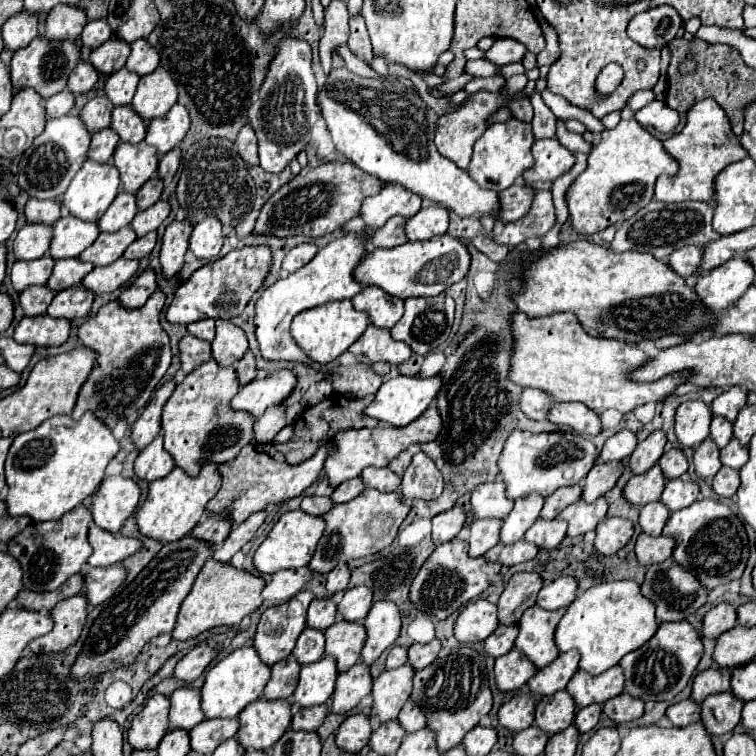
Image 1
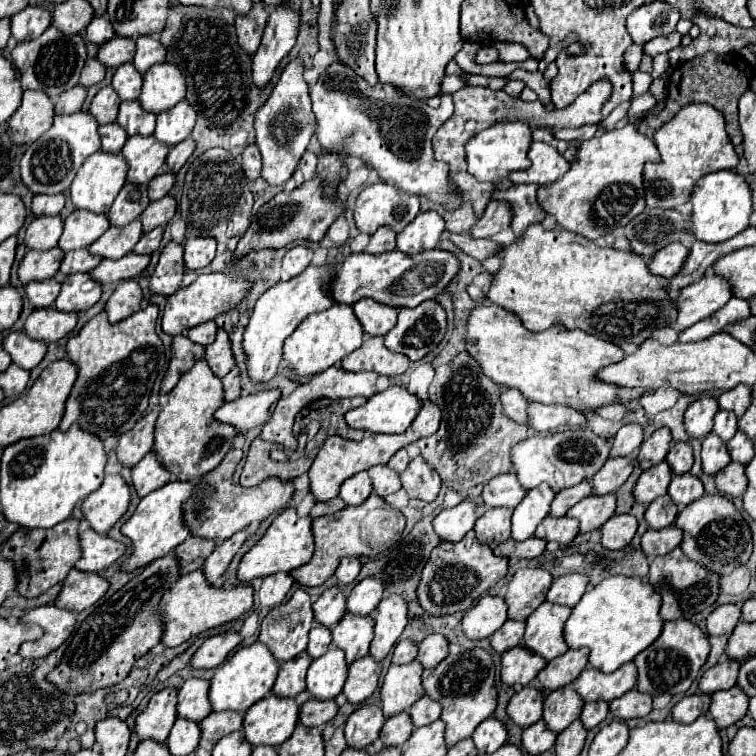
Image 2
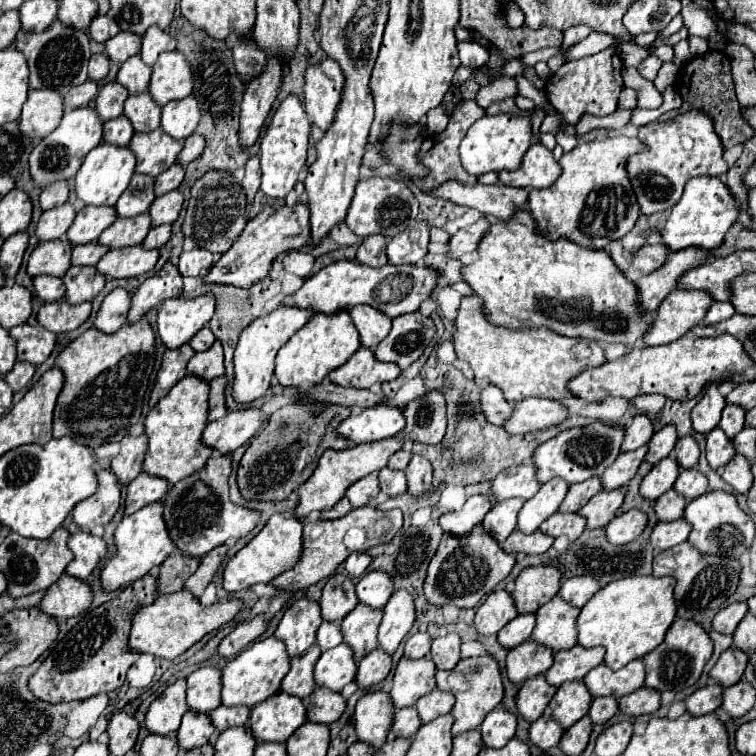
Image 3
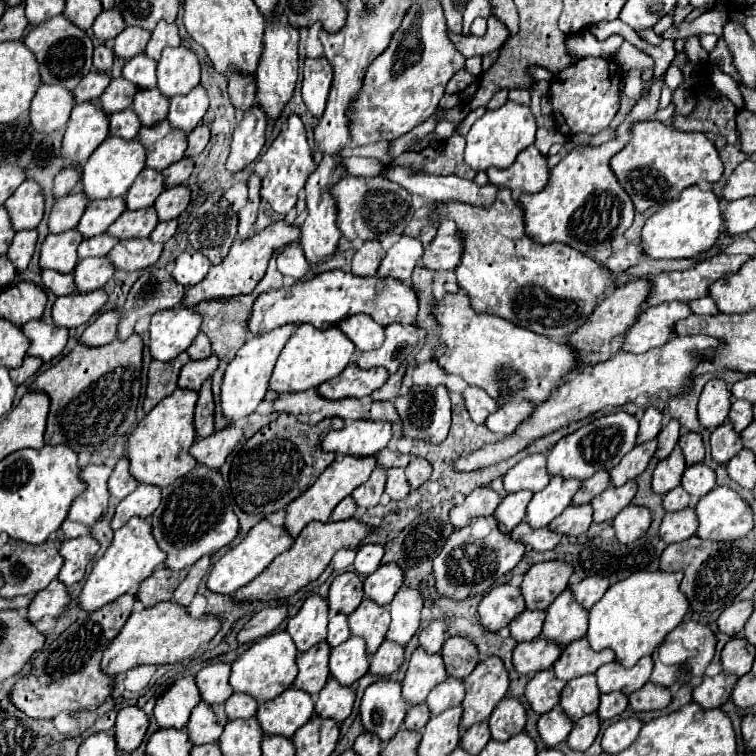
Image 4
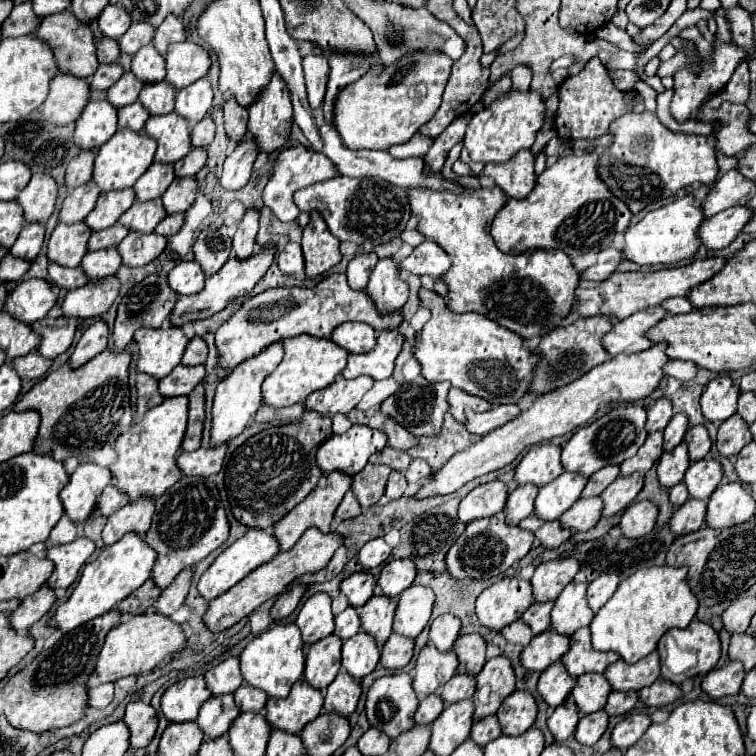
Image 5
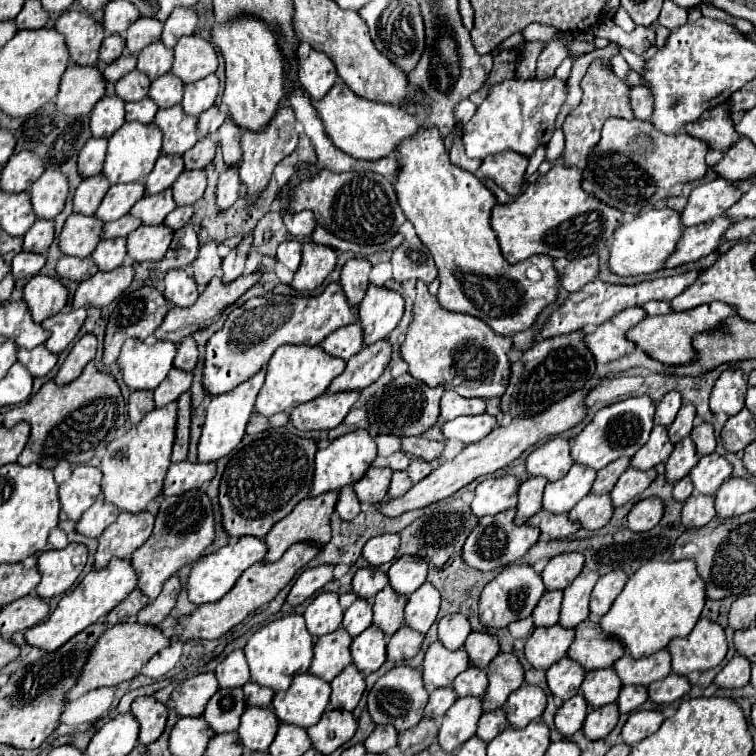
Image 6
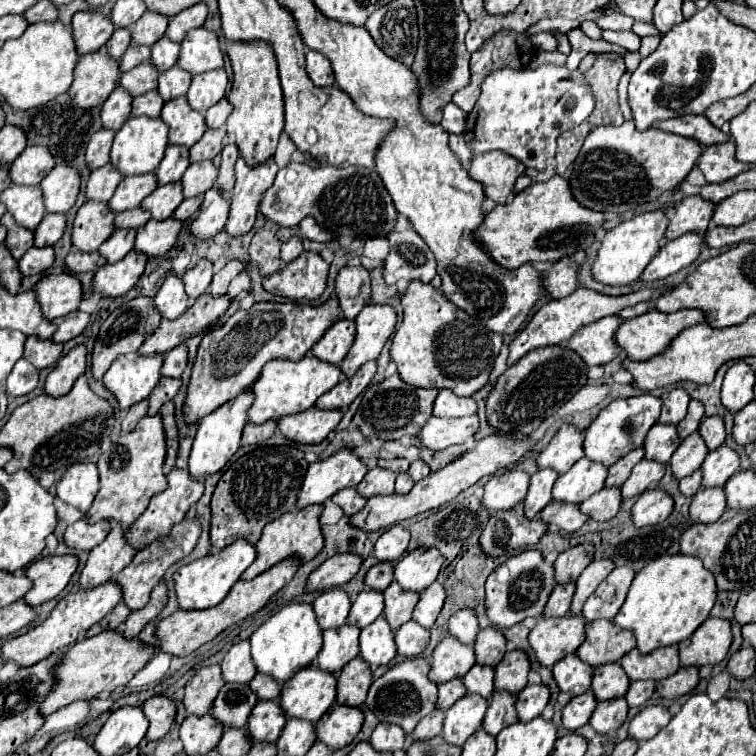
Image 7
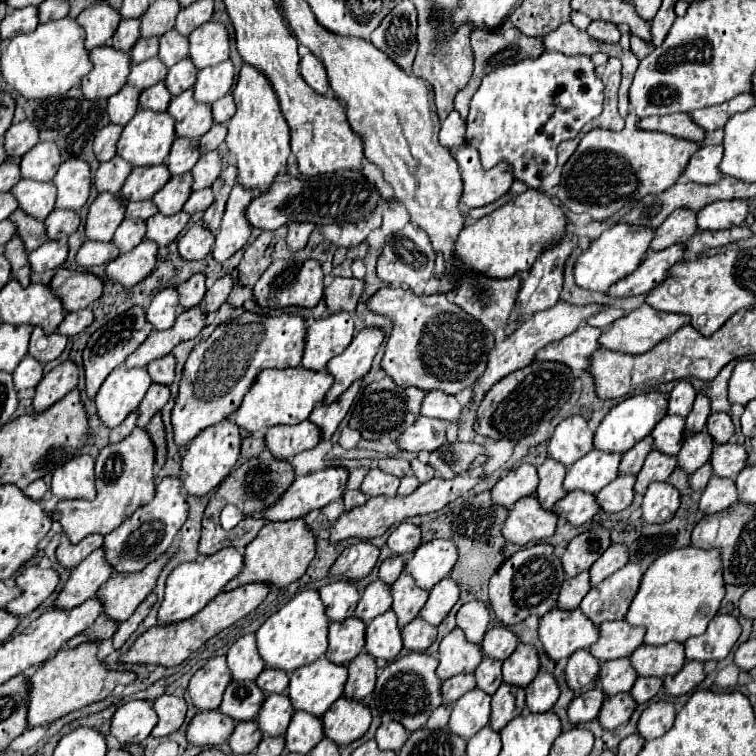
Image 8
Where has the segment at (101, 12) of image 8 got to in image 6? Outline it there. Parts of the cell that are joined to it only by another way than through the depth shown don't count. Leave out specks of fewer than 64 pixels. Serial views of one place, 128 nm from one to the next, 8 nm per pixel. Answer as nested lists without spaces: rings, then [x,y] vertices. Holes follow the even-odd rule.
[[[68,10],[56,20],[54,30],[64,36],[72,64],[78,66],[96,64],[98,48],[104,40],[104,28],[100,22],[92,20],[84,12]]]

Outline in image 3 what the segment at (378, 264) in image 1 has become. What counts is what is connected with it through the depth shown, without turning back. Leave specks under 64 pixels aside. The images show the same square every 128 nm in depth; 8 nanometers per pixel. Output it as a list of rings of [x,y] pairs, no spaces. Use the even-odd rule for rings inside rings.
[[[356,258],[338,260],[324,266],[320,272],[312,274],[294,296],[288,296],[284,300],[284,304],[298,304],[300,308],[312,306],[314,312],[322,312],[322,314],[334,314],[340,310],[352,310],[358,304],[370,304],[380,312],[388,314],[390,318],[396,318],[400,314],[418,310],[420,304],[430,298],[438,280],[440,280],[440,272],[430,266],[386,264],[382,268],[372,268],[358,262]]]

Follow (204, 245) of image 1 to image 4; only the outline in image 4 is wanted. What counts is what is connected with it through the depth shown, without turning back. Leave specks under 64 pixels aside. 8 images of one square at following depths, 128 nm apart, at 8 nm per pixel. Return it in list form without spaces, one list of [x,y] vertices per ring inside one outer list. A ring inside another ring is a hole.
[[[182,252],[176,258],[176,268],[172,272],[174,280],[180,282],[182,286],[194,286],[198,284],[210,270],[210,260],[206,256],[202,256],[200,252]]]

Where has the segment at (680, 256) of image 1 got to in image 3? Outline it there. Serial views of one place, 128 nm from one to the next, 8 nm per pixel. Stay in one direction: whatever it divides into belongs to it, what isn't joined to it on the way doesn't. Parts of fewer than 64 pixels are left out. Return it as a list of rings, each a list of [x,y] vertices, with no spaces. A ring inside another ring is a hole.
[[[644,244],[642,248],[636,250],[634,268],[640,270],[642,274],[652,274],[660,266],[664,266],[668,256],[670,256],[670,250],[664,244]]]

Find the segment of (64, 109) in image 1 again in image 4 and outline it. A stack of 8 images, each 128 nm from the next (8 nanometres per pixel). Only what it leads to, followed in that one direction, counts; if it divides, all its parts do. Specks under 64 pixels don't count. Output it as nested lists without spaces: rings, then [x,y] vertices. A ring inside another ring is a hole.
[[[92,70],[88,76],[84,76],[84,80],[72,90],[76,104],[82,102],[94,102],[100,98],[100,94],[106,90],[106,86],[110,84],[110,76]]]

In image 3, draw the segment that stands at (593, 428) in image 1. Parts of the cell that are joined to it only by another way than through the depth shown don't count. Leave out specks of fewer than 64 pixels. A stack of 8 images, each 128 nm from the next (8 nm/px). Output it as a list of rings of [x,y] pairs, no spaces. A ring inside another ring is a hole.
[[[528,398],[514,404],[514,414],[504,428],[512,434],[532,434],[562,424],[568,418],[568,408],[556,400]]]

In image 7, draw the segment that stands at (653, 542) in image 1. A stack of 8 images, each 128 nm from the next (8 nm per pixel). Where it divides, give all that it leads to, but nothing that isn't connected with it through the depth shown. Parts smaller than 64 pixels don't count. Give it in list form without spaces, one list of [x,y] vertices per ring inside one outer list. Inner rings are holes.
[[[700,488],[690,504],[690,520],[700,524],[710,524],[722,516],[726,510],[722,488]]]

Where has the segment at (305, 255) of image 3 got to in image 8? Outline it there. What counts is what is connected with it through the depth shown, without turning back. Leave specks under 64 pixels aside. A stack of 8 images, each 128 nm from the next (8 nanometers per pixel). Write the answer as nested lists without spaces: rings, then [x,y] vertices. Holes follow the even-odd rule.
[[[300,222],[300,224],[290,224],[288,226],[288,236],[286,236],[286,244],[292,252],[298,252],[306,246],[310,232],[314,230],[314,224],[308,222]]]

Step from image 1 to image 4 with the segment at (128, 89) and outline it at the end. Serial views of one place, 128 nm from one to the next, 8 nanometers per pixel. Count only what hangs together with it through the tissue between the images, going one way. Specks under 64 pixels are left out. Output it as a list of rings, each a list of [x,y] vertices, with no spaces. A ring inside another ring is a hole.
[[[138,54],[124,64],[122,78],[130,80],[136,88],[142,88],[142,90],[154,88],[156,86],[156,62],[144,54]]]

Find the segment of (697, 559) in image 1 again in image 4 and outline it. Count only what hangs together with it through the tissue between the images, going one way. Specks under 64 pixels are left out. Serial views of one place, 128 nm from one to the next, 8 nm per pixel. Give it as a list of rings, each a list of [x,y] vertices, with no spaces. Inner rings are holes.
[[[718,486],[702,496],[694,510],[698,516],[696,536],[700,540],[734,542],[746,538],[754,528],[750,506],[726,486]]]

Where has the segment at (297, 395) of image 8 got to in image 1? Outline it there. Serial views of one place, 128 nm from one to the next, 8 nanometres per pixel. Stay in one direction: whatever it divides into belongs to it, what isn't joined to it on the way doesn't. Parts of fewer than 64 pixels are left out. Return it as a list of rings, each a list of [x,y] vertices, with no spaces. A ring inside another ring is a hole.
[[[334,300],[330,304],[322,304],[296,314],[292,320],[292,336],[314,362],[328,364],[342,352],[346,352],[352,346],[352,342],[358,340],[358,336],[366,330],[368,322],[368,312],[358,312],[352,306],[352,300]]]

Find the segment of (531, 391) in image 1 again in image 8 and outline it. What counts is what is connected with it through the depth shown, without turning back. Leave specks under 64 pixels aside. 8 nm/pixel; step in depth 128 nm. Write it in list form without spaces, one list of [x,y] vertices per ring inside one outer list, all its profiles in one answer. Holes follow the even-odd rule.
[[[432,390],[424,398],[422,416],[440,420],[458,420],[462,416],[462,406],[452,394],[446,394],[442,390]]]

